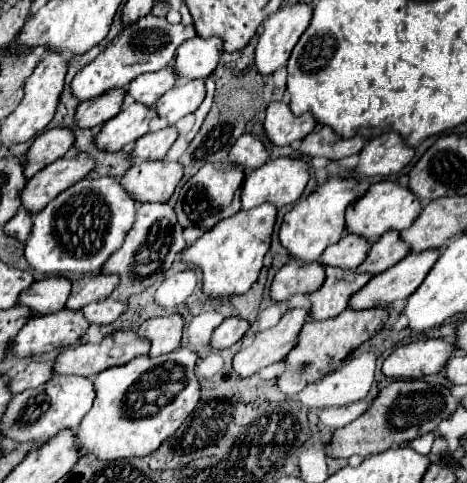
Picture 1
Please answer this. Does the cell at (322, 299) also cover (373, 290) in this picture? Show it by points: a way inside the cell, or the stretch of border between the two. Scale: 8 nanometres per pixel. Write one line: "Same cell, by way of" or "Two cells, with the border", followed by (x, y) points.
Two cells, with the border (347, 308), (350, 297), (362, 289), (373, 276)

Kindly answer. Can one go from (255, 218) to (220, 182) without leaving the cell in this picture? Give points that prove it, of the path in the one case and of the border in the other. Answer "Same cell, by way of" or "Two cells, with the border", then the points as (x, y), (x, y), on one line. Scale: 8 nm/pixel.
Two cells, with the border (205, 232), (215, 227), (221, 220), (232, 217), (241, 209)

